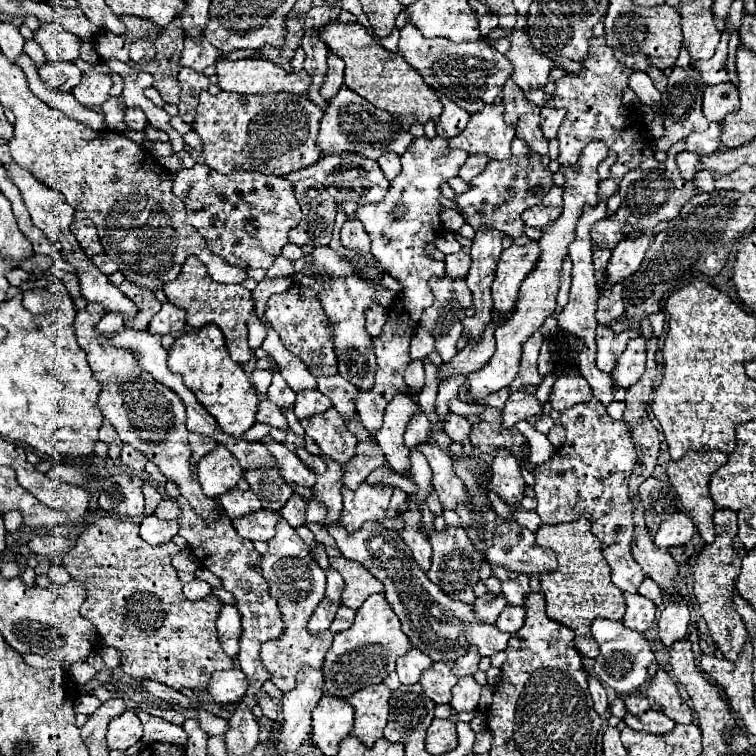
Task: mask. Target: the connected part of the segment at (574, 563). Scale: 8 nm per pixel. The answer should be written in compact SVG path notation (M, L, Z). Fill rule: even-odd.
M580 517L572 523L544 525L540 527L540 531L536 531L536 541L540 543L540 547L550 547L558 555L558 569L540 577L548 617L570 627L576 633L576 649L580 655L596 659L598 647L590 633L592 621L598 617L620 621L626 611L626 603L622 591L610 581L610 567L604 559L600 541L596 541L596 535L592 533L592 523Z

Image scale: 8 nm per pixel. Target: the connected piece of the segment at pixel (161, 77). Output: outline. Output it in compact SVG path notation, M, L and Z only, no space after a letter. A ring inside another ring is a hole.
M124 15L120 17L122 23L126 25L126 33L120 37L120 35L114 35L110 31L100 31L96 35L96 51L102 59L120 59L132 67L138 67L140 71L148 71L152 77L154 77L154 87L160 91L162 99L166 103L178 103L180 101L180 85L178 85L178 61L180 61L180 55L182 55L182 49L184 49L184 31L176 25L180 23L180 19L176 17L168 27L158 27L150 21L144 21L140 17L132 17L132 15Z

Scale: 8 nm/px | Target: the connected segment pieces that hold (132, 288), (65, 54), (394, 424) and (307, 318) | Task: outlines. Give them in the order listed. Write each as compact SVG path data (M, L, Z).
M126 279L120 283L120 291L124 291L124 295L128 295L136 307L140 309L138 317L132 319L128 325L134 329L146 329L150 319L160 311L160 301L156 299L156 295L152 291L144 291L144 287L136 287L136 283L128 283Z
M56 23L42 25L34 39L44 49L48 61L76 61L80 57L80 39Z
M400 391L394 395L394 399L388 403L384 411L384 425L376 433L376 443L384 451L390 467L396 469L396 473L406 475L410 461L410 449L404 447L402 435L412 419L412 415L420 415L420 405L416 401L416 395L408 395L408 391Z
M294 283L288 291L280 295L272 295L266 305L266 321L280 335L284 347L306 363L312 375L320 377L320 375L338 373L338 359L334 351L334 341L332 341L332 327L330 327L330 321L324 313L320 299L316 299L316 293L310 287L304 287L302 283Z

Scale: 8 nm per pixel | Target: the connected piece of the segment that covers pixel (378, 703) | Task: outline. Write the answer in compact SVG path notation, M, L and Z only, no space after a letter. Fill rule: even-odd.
M380 683L356 691L346 701L354 707L354 729L352 735L364 745L372 747L382 737L382 729L388 721L388 699L392 691Z

